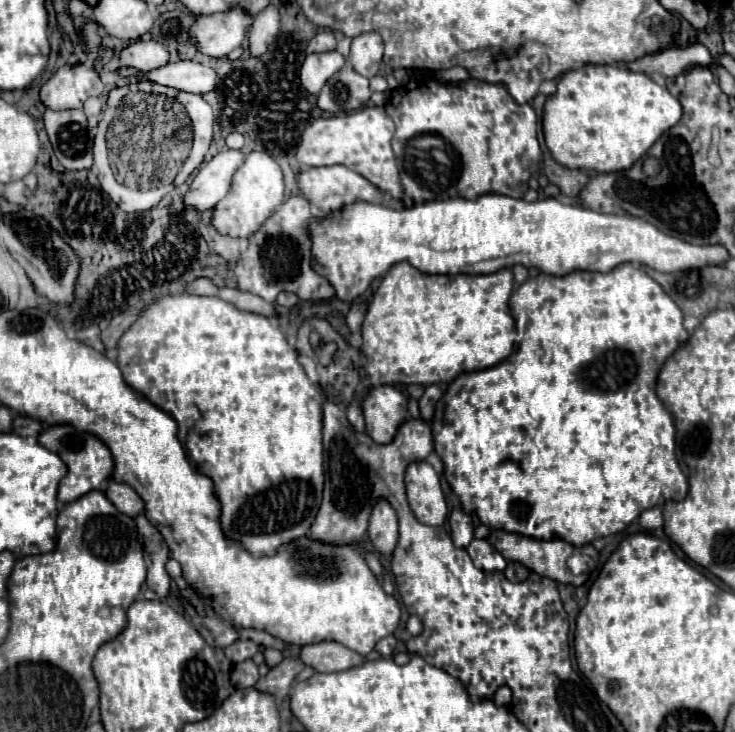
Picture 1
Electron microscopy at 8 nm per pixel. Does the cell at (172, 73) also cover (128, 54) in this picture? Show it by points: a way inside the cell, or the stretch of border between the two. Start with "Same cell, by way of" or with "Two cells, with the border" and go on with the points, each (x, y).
Two cells, with the border (125, 67), (136, 68), (141, 72), (147, 73), (162, 68), (163, 66), (166, 66), (168, 63), (170, 63), (171, 60)

